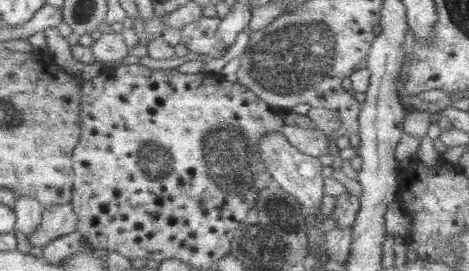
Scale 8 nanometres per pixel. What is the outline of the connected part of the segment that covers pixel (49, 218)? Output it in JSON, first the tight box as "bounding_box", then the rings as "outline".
{"bounding_box":[27,203,77,247],"outline":[[[71,203],[58,205],[54,209],[45,209],[43,222],[37,232],[30,234],[27,239],[34,247],[46,247],[53,239],[77,230],[77,214]]]}

